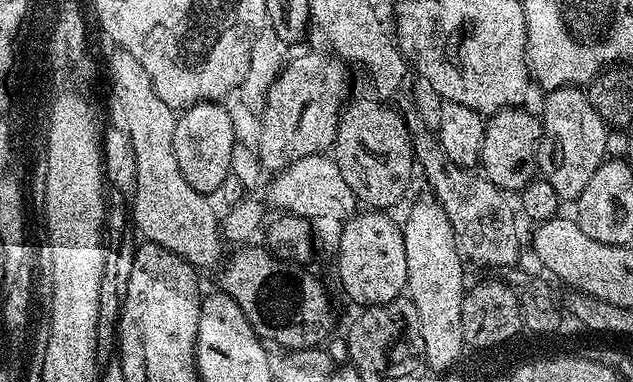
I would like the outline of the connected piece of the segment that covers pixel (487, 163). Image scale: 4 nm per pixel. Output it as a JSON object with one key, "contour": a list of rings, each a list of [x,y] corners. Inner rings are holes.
{"contour":[[[526,107],[502,108],[490,113],[483,125],[483,141],[478,167],[493,186],[500,190],[518,194],[530,180],[536,179],[535,155],[543,126],[538,115],[526,112]]]}

